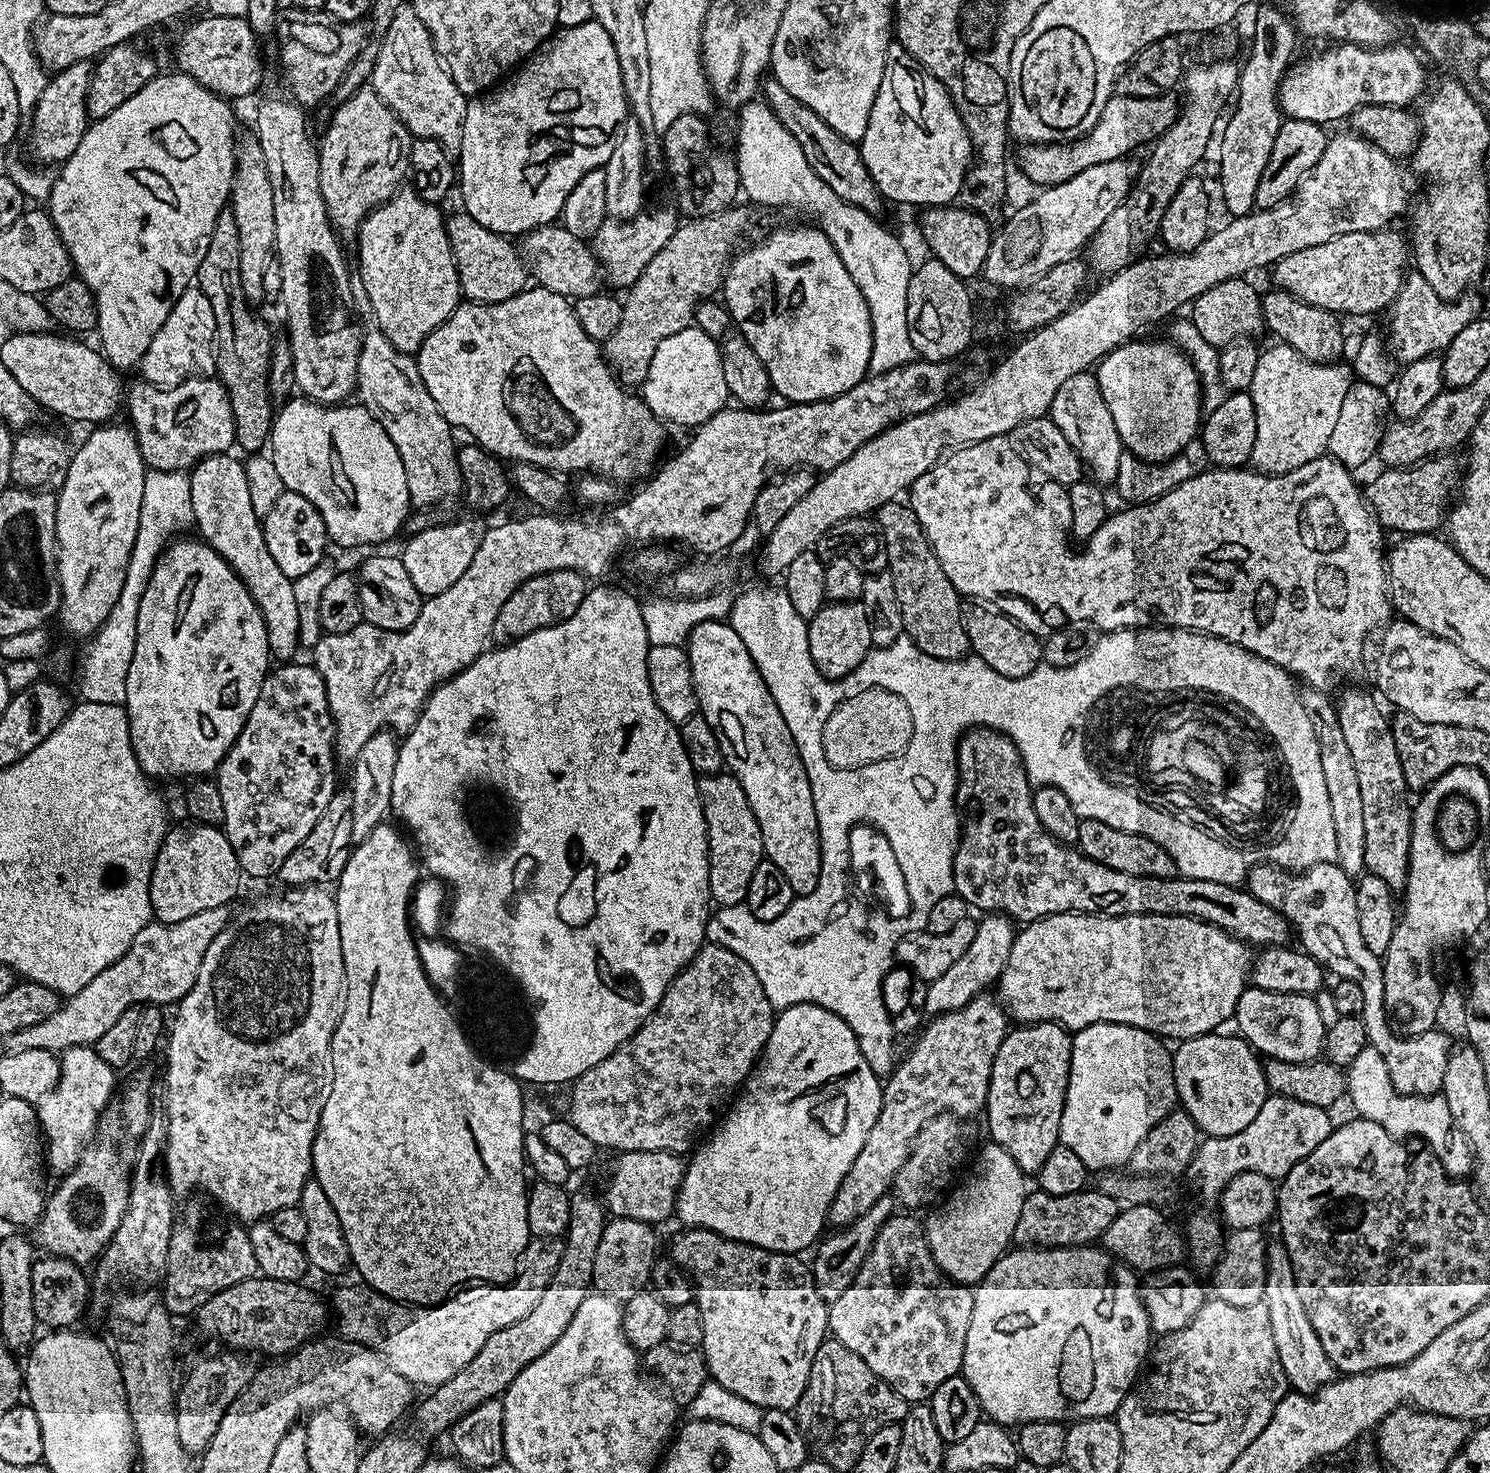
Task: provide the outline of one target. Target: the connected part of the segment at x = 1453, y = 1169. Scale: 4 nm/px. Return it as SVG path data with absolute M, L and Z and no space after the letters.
M1370 1046L1364 1048L1362 1054L1358 1054L1358 1058L1354 1058L1354 1062L1346 1069L1346 1096L1349 1101L1352 1099L1356 1107L1355 1115L1359 1119L1376 1122L1392 1136L1421 1136L1428 1143L1425 1145L1440 1157L1449 1177L1460 1178L1465 1175L1470 1160L1463 1147L1452 1152L1452 1144L1448 1139L1454 1136L1454 1125L1450 1118L1450 1106L1446 1106L1443 1095L1403 1096L1394 1090L1386 1062L1382 1062L1382 1054L1378 1054L1378 1050Z

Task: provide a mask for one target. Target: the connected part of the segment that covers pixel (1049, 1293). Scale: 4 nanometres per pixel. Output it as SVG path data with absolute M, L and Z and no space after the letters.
M1016 1246L1004 1253L998 1262L974 1288L974 1314L970 1314L970 1330L966 1330L966 1350L962 1375L970 1382L978 1398L983 1415L987 1419L1005 1426L1029 1424L1035 1420L1059 1420L1075 1422L1106 1416L1115 1417L1126 1394L1131 1392L1145 1367L1150 1355L1150 1329L1148 1315L1140 1297L1138 1276L1127 1264L1117 1262L1110 1253L1100 1246L1083 1248L1038 1248L1035 1246Z

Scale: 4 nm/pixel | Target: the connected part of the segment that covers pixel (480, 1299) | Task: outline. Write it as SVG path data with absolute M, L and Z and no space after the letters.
M532 1238L522 1250L522 1254L516 1259L516 1274L507 1284L485 1284L476 1287L464 1286L455 1294L449 1295L447 1300L441 1300L439 1304L427 1306L413 1306L402 1304L383 1296L381 1292L375 1292L363 1282L348 1284L340 1288L330 1299L330 1308L334 1313L334 1324L340 1327L339 1335L345 1340L353 1340L386 1358L398 1374L409 1380L414 1386L433 1390L440 1384L450 1381L450 1378L478 1354L482 1346L489 1341L495 1331L505 1330L506 1327L520 1322L530 1314L534 1306L541 1301L546 1286L550 1286L551 1276L557 1273L558 1264L562 1259L564 1240L560 1238Z

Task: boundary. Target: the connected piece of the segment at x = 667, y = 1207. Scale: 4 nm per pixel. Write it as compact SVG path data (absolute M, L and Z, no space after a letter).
M621 1152L608 1180L608 1189L602 1195L607 1211L613 1217L625 1216L643 1224L660 1226L667 1216L676 1211L676 1195L682 1186L685 1161L674 1152Z

